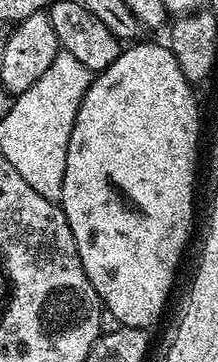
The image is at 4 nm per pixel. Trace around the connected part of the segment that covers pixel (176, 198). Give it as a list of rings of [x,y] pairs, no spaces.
[[[136,41],[125,46],[114,61],[114,65],[99,72],[86,89],[82,105],[78,109],[78,117],[74,121],[74,129],[70,133],[70,145],[66,153],[66,173],[62,181],[62,197],[58,202],[64,209],[70,233],[74,233],[82,269],[86,269],[86,277],[90,277],[90,285],[94,285],[103,310],[109,315],[118,317],[118,321],[125,327],[148,329],[151,323],[159,321],[160,314],[168,303],[172,282],[176,279],[176,266],[180,263],[180,254],[183,253],[184,246],[188,243],[188,234],[192,231],[192,198],[196,195],[196,150],[200,147],[200,103],[196,100],[197,88],[182,73],[171,46],[164,44],[163,47],[160,43],[144,42]]]

